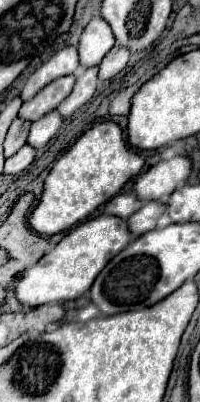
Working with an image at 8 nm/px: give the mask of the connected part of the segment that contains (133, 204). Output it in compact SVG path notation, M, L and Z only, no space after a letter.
M120 192L120 194L116 194L116 196L104 206L104 212L126 220L126 218L132 216L140 206L144 206L144 202L138 200L136 194L122 194L122 192Z

